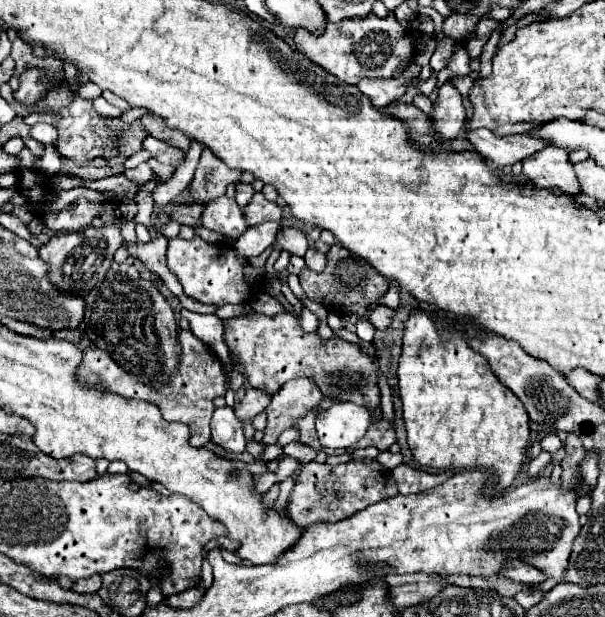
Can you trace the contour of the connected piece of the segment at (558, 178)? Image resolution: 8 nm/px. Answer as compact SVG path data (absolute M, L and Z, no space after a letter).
M546 147L536 155L522 161L522 173L526 173L534 185L560 189L566 195L578 195L580 183L574 175L568 151L558 147Z

